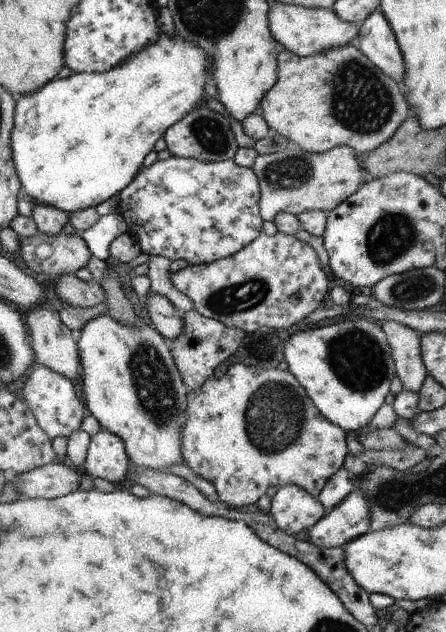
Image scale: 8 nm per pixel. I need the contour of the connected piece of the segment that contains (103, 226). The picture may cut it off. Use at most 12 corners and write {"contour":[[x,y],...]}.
{"contour":[[120,213],[103,215],[82,232],[96,258],[108,261],[109,246],[128,227]]}

